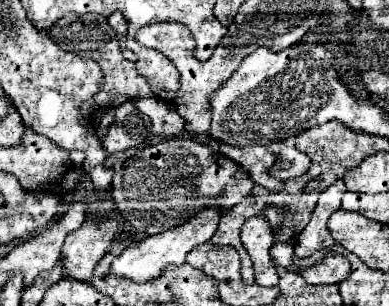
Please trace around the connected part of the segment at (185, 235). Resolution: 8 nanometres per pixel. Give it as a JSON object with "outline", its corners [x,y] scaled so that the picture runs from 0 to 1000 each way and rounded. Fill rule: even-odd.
{"outline":[[[542,667],[532,680],[522,680],[517,693],[506,693],[486,725],[476,725],[470,739],[455,739],[455,745],[440,745],[419,765],[398,765],[398,771],[378,771],[373,784],[362,784],[357,797],[342,797],[332,804],[311,837],[301,837],[290,850],[290,869],[285,869],[285,889],[306,895],[306,902],[321,902],[321,908],[337,908],[342,922],[378,922],[378,915],[393,915],[404,908],[434,863],[470,863],[476,856],[476,837],[491,824],[496,804],[512,804],[522,791],[537,791],[542,771],[553,765],[558,752],[558,732],[563,732],[563,712],[568,712],[568,673],[563,667]]]}

